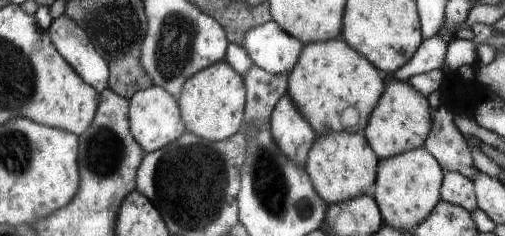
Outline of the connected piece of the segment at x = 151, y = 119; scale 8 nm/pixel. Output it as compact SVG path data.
M155 85L136 92L129 100L131 103L129 109L131 136L137 144L140 144L145 154L171 144L186 132L184 122L181 120L178 100L178 96L169 94Z

